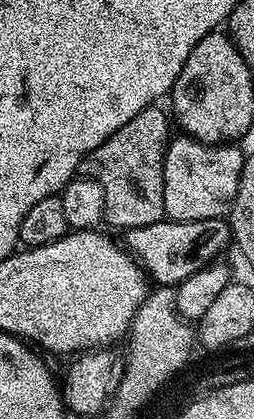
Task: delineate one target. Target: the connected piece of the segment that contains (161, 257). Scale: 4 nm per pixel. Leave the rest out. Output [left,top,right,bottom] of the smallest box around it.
[124,217,231,288]

